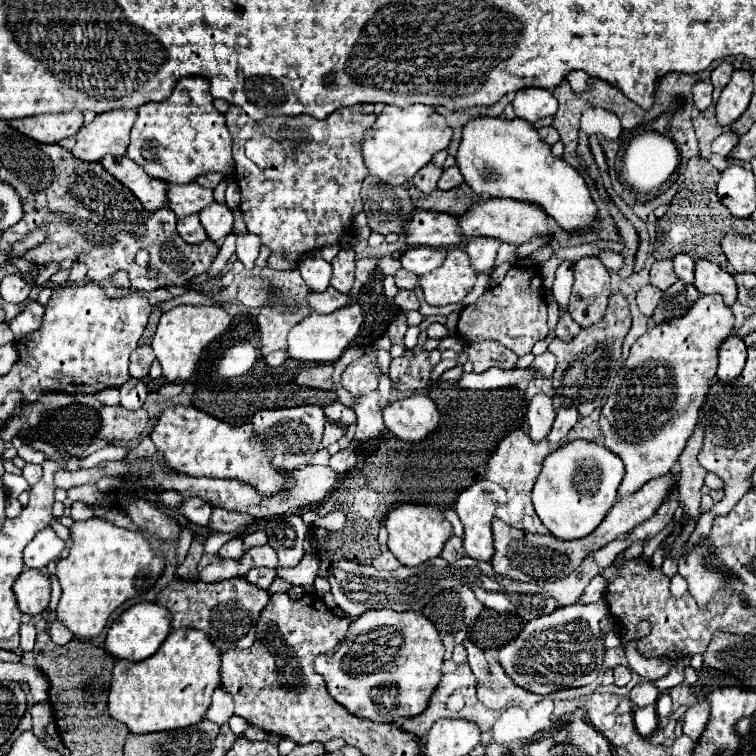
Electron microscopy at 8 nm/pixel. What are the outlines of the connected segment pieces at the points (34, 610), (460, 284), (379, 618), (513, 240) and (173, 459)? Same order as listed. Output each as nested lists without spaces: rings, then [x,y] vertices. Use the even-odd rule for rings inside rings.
[[[27,570],[27,572],[21,572],[19,578],[15,580],[13,592],[17,598],[19,610],[27,616],[35,616],[47,610],[49,606],[51,582],[39,570]]]
[[[451,248],[439,268],[419,278],[423,298],[431,306],[447,306],[461,302],[475,286],[477,274],[469,264],[463,248]]]
[[[373,610],[361,614],[351,622],[345,640],[339,648],[329,656],[321,654],[315,660],[315,670],[325,678],[329,694],[343,704],[351,714],[359,718],[369,718],[375,722],[395,722],[399,718],[417,716],[425,710],[429,696],[437,688],[441,680],[441,664],[443,664],[445,648],[439,640],[437,628],[421,614],[421,612],[393,612],[393,610]]]
[[[493,198],[483,204],[471,206],[469,212],[459,218],[459,226],[467,238],[487,236],[487,238],[495,238],[499,242],[507,242],[513,246],[523,246],[535,238],[549,236],[549,216],[545,216],[545,210],[541,210],[541,206],[509,200],[509,198],[503,198],[503,200]]]
[[[169,406],[153,428],[151,440],[165,456],[167,464],[187,476],[237,478],[257,486],[261,494],[279,492],[287,480],[285,472],[271,468],[267,462],[265,446],[253,438],[251,424],[229,426],[195,406]]]

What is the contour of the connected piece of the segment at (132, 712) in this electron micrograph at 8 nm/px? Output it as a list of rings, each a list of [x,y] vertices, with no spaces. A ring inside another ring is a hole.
[[[171,630],[161,648],[141,662],[117,660],[113,668],[113,680],[109,688],[109,714],[123,722],[133,734],[177,730],[199,724],[211,704],[213,690],[221,684],[219,678],[219,650],[209,642],[209,636],[201,630]]]

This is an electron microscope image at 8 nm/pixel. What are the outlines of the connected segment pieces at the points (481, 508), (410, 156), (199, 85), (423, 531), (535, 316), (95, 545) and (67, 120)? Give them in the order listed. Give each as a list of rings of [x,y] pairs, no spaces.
[[[477,480],[477,484],[471,484],[469,488],[465,488],[457,502],[455,502],[455,512],[459,516],[459,520],[465,526],[465,538],[463,538],[463,546],[467,556],[477,558],[477,560],[491,560],[493,556],[493,534],[491,534],[491,520],[495,516],[495,508],[505,504],[507,500],[507,492],[499,486],[493,484],[491,480]]]
[[[415,104],[405,110],[397,106],[385,106],[361,140],[361,156],[371,176],[381,178],[389,186],[403,186],[411,182],[419,168],[431,162],[435,152],[449,146],[451,136],[451,128],[447,126],[445,118],[431,106]]]
[[[203,76],[181,78],[167,100],[157,104],[143,104],[141,108],[137,108],[137,120],[131,130],[131,144],[127,148],[127,156],[133,162],[137,162],[149,176],[165,180],[169,184],[189,184],[197,176],[207,172],[221,172],[223,176],[233,172],[231,134],[227,132],[225,116],[213,108],[213,96],[209,94],[209,80]]]
[[[401,504],[393,508],[385,518],[385,528],[389,532],[387,546],[403,566],[417,566],[439,556],[451,536],[451,524],[445,520],[443,512],[425,504]]]
[[[511,268],[497,286],[487,288],[475,304],[465,306],[465,310],[459,316],[457,332],[471,342],[497,340],[505,348],[513,350],[517,356],[531,352],[533,344],[545,338],[549,332],[547,306],[543,300],[543,284],[539,270]]]
[[[101,518],[75,522],[71,526],[71,542],[69,556],[57,562],[57,580],[63,588],[57,620],[77,638],[95,638],[101,634],[115,608],[143,592],[143,572],[145,592],[155,584],[163,572],[163,558],[151,550],[143,532],[125,530]]]
[[[63,112],[63,114],[45,114],[45,116],[33,116],[33,118],[21,118],[13,120],[11,126],[45,144],[57,144],[63,138],[75,136],[77,130],[83,126],[83,114],[81,112]]]

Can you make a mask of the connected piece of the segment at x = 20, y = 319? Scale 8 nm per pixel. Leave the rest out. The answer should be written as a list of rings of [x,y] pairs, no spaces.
[[[29,302],[27,308],[9,322],[9,328],[13,332],[15,338],[21,338],[21,336],[27,336],[29,332],[35,332],[35,328],[41,326],[41,318],[43,318],[43,312],[45,308],[37,302]]]

